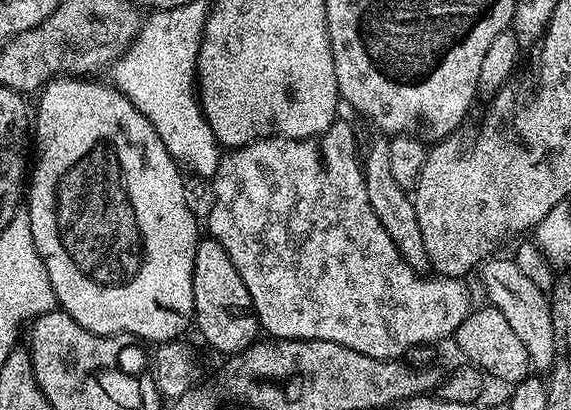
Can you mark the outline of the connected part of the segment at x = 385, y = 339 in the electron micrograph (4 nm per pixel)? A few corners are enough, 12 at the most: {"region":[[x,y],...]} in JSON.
{"region":[[344,119],[224,154],[208,236],[270,338],[375,359],[452,338]]}

